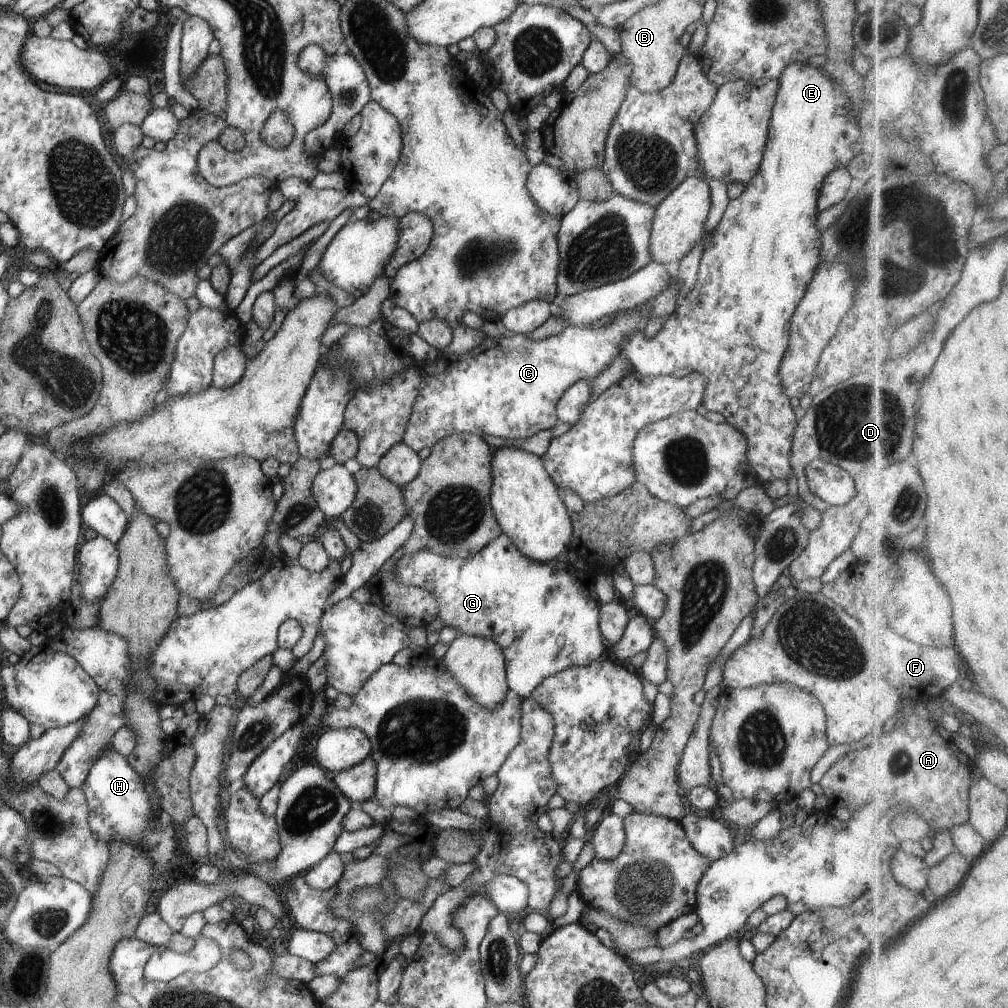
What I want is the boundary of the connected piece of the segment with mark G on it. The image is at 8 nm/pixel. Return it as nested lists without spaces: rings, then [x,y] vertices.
[[[504,532],[498,536],[498,538],[489,542],[482,550],[480,550],[480,552],[477,552],[470,558],[461,559],[458,557],[443,557],[431,550],[421,550],[412,555],[406,555],[400,558],[400,560],[396,562],[395,569],[396,572],[394,573],[394,576],[398,583],[402,583],[408,587],[412,586],[424,589],[436,596],[437,601],[439,602],[438,617],[444,621],[445,626],[455,626],[458,628],[458,635],[488,637],[489,639],[495,640],[500,645],[500,648],[503,648],[503,653],[506,659],[506,674],[509,690],[520,695],[523,699],[530,697],[535,691],[535,688],[539,684],[542,684],[542,681],[546,680],[549,676],[552,676],[569,666],[587,665],[592,661],[600,659],[600,655],[604,652],[604,649],[607,646],[599,627],[599,614],[602,604],[596,596],[596,591],[594,590],[588,572],[577,569],[573,564],[564,560],[564,558],[544,561],[543,563],[537,560],[532,560],[532,558],[526,556],[523,552],[520,552],[520,549]]]

